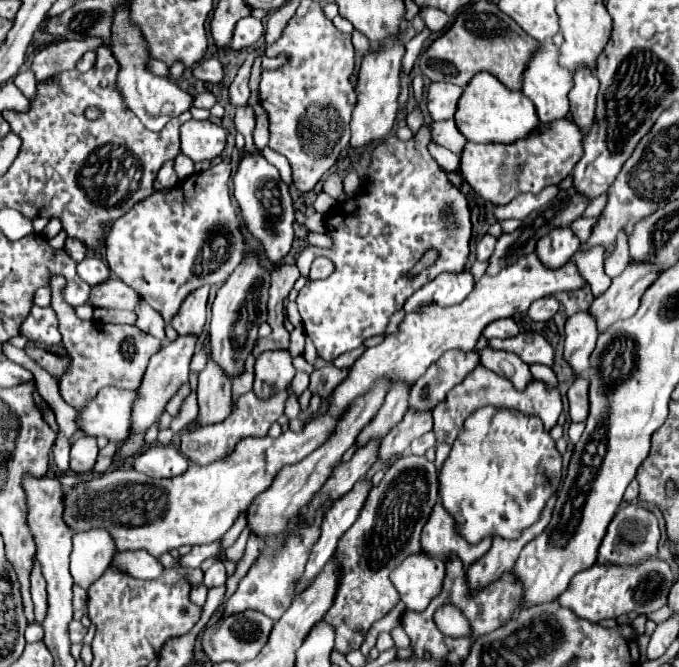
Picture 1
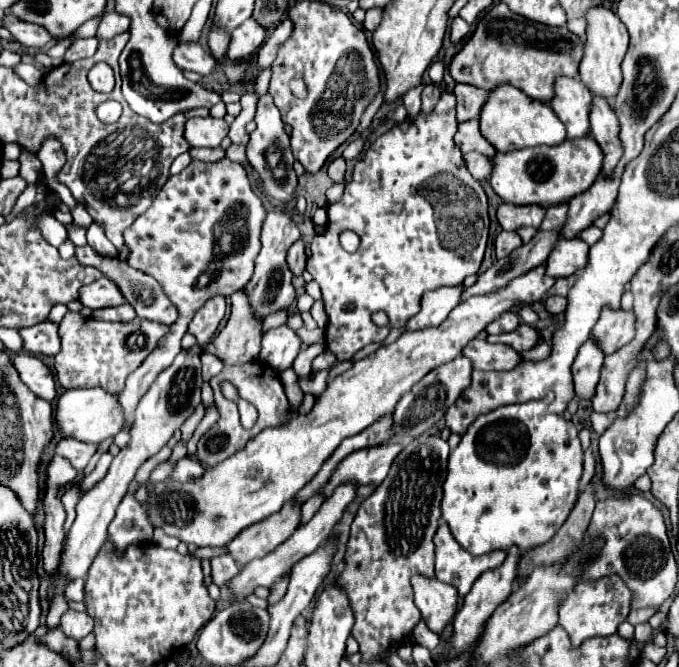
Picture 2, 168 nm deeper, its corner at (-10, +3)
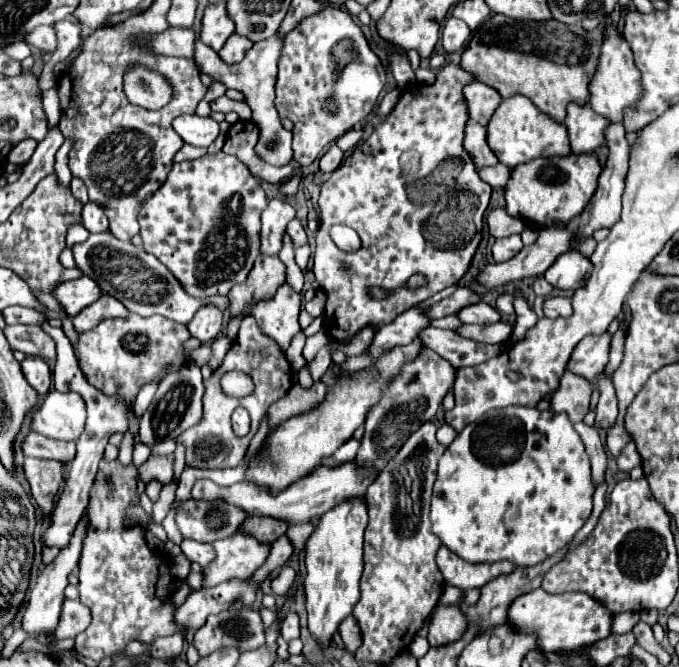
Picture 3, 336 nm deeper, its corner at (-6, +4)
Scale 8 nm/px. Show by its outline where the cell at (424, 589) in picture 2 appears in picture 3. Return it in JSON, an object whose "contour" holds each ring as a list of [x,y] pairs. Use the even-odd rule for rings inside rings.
{"contour":[[[436,606],[436,612],[428,620],[428,642],[432,648],[448,642],[458,642],[466,630],[466,616],[456,606]]]}

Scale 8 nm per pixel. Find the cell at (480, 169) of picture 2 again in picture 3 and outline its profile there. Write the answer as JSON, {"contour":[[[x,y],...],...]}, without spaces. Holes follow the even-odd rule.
{"contour":[[[496,164],[496,166],[490,166],[490,168],[484,168],[480,170],[480,178],[484,182],[488,182],[492,188],[504,188],[508,184],[508,178],[510,178],[510,168],[504,166],[504,164]]]}

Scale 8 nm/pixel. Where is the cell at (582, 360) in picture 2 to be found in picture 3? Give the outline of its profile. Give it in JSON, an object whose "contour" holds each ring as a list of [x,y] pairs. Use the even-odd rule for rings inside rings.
{"contour":[[[564,372],[560,386],[550,396],[552,412],[566,412],[570,422],[580,422],[590,408],[592,384],[572,372]]]}

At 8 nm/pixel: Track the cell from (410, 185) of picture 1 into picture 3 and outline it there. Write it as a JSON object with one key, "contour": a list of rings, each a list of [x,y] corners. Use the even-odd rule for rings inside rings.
{"contour":[[[448,62],[448,64],[444,64],[444,66],[436,72],[436,82],[434,82],[434,84],[418,84],[418,82],[412,82],[408,88],[402,90],[400,100],[398,100],[398,104],[394,106],[394,110],[376,126],[376,130],[370,134],[370,138],[364,140],[362,144],[358,144],[358,146],[352,150],[352,154],[346,156],[346,158],[342,160],[342,164],[330,174],[328,182],[324,182],[324,184],[320,186],[320,216],[322,216],[322,224],[320,224],[320,230],[316,232],[314,276],[316,276],[318,284],[322,286],[322,290],[324,290],[326,296],[328,296],[326,310],[324,310],[324,318],[326,318],[324,328],[326,328],[326,332],[328,332],[330,338],[340,340],[340,342],[346,342],[346,340],[350,340],[356,332],[360,332],[360,330],[362,330],[364,326],[368,326],[368,324],[374,326],[374,328],[380,328],[382,324],[392,322],[400,312],[416,306],[418,302],[434,296],[434,294],[440,292],[440,290],[456,284],[456,282],[466,274],[466,270],[468,270],[468,266],[470,266],[470,260],[472,260],[472,256],[474,256],[474,252],[476,252],[476,248],[478,248],[478,244],[480,244],[480,238],[482,238],[482,216],[484,216],[484,212],[486,212],[486,208],[488,208],[490,192],[492,192],[492,188],[478,176],[476,166],[474,166],[470,154],[464,150],[464,144],[462,144],[462,142],[464,142],[464,126],[466,126],[466,122],[468,122],[468,110],[466,108],[464,94],[462,94],[462,88],[464,88],[468,82],[474,82],[474,80],[476,80],[476,78],[474,78],[472,74],[468,74],[460,64]],[[430,176],[432,176],[432,182],[416,182],[416,180],[424,180],[424,178],[430,178]],[[454,184],[456,184],[456,190],[454,190]],[[334,224],[346,224],[346,226],[350,226],[352,230],[356,230],[356,234],[360,236],[360,242],[362,242],[356,252],[344,252],[344,250],[334,248],[334,242],[332,242],[332,238],[330,238],[330,226],[334,226]],[[434,226],[440,228],[440,238],[430,238],[430,228],[434,228]],[[344,262],[350,266],[350,270],[344,270],[344,268],[342,268]],[[412,274],[424,274],[424,276],[428,278],[428,286],[424,286],[424,290],[406,290],[404,284],[408,282],[408,278],[410,278]],[[374,286],[386,288],[386,290],[390,290],[392,294],[390,294],[386,300],[374,302],[374,300],[368,296],[368,290],[374,288]]]}

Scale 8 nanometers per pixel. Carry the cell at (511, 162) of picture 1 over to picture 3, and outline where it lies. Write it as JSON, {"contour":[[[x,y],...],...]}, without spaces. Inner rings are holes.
{"contour":[[[594,154],[534,158],[532,162],[512,168],[512,178],[506,184],[506,210],[510,216],[524,218],[538,226],[568,224],[592,200],[600,172],[602,166]]]}

